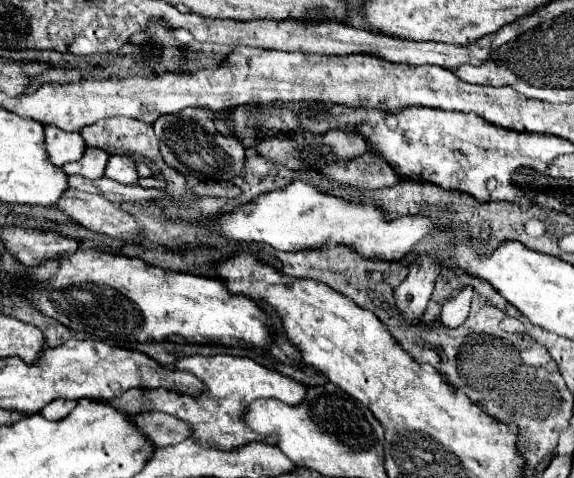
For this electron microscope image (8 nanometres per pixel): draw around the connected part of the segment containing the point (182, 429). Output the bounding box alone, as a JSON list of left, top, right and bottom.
[135,412,189,446]

